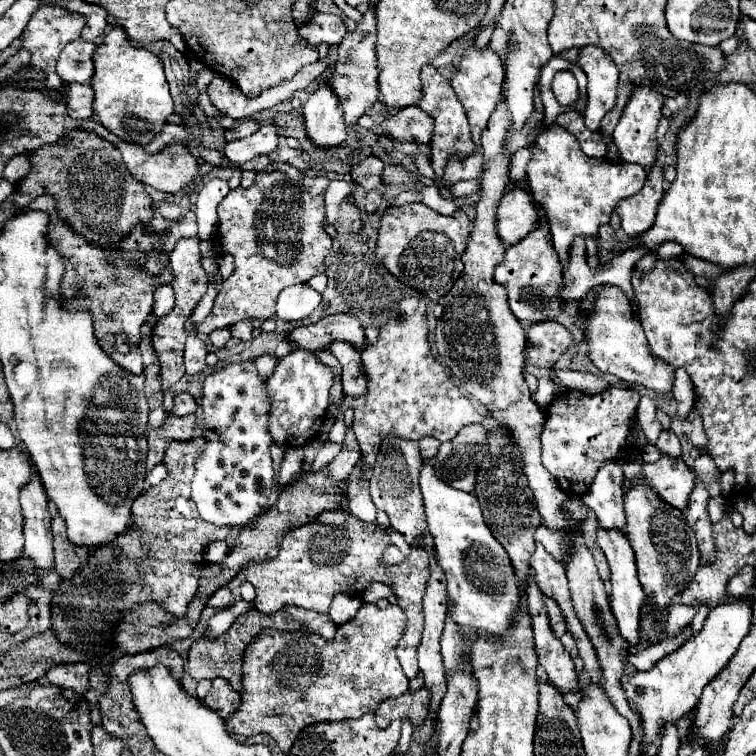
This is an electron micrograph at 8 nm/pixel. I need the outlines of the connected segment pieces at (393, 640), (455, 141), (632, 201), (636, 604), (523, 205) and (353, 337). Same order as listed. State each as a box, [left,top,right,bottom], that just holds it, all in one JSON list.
[[224,604,408,754],[418,64,474,178],[616,166,664,240],[598,528,644,644],[496,188,538,246],[284,314,366,352]]

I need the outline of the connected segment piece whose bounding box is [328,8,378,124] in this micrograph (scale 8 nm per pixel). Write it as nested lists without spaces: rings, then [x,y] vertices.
[[[370,8],[364,14],[362,24],[358,24],[356,32],[352,32],[352,40],[342,40],[340,42],[340,64],[336,68],[334,78],[328,80],[336,96],[340,98],[340,104],[344,108],[344,120],[346,124],[358,122],[358,118],[376,102],[378,96],[378,68],[376,68],[376,56],[374,56],[374,40],[376,40],[376,20],[374,20],[374,10]]]

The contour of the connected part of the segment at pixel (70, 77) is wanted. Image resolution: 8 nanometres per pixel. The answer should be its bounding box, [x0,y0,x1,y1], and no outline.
[56,38,96,84]

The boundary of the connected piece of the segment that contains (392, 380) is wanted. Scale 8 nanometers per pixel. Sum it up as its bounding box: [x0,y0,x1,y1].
[356,298,482,466]

